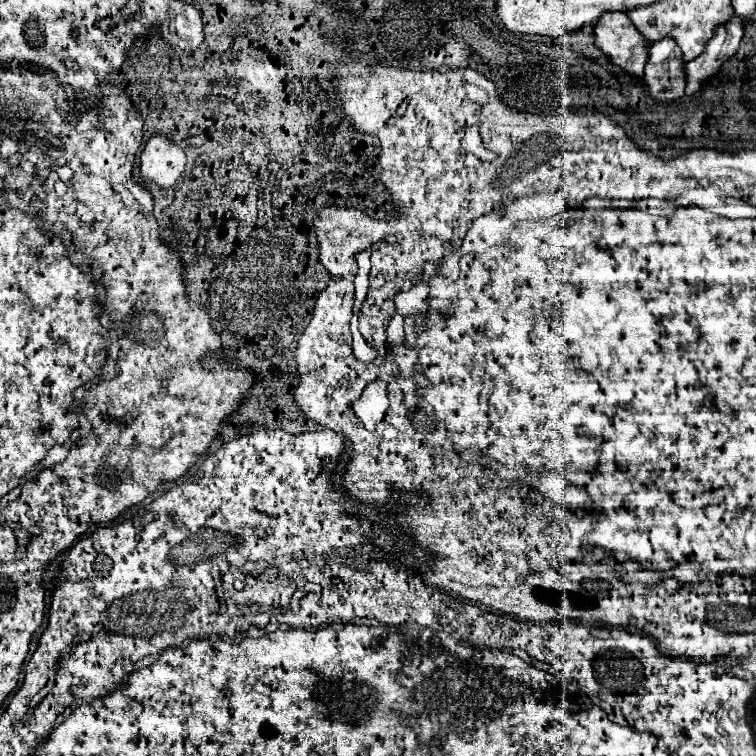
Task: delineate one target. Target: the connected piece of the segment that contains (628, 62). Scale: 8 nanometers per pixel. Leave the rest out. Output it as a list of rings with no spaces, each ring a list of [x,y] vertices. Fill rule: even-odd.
[[[608,12],[598,20],[594,28],[594,44],[600,52],[610,60],[610,64],[618,66],[624,74],[632,78],[642,78],[644,64],[648,56],[644,54],[644,42],[640,42],[640,34],[624,12]]]

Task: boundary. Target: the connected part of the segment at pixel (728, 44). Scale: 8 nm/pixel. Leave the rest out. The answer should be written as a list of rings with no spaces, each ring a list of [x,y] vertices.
[[[734,16],[724,30],[716,30],[716,38],[712,38],[702,58],[694,58],[686,64],[686,96],[696,96],[700,86],[720,72],[720,68],[738,52],[742,36],[744,28],[738,16]]]

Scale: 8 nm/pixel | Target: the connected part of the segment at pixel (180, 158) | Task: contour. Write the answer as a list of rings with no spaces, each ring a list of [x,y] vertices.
[[[158,134],[148,140],[140,156],[140,174],[158,186],[172,186],[182,174],[186,164],[186,154],[168,136]]]

